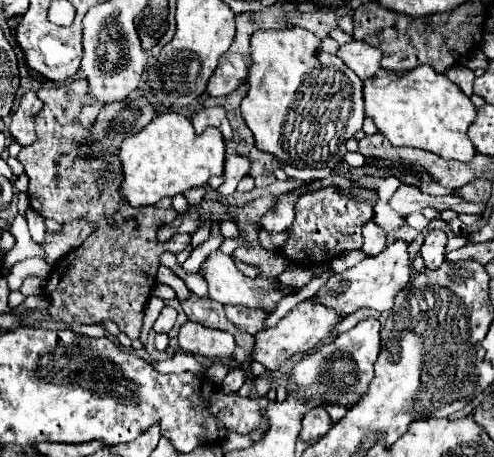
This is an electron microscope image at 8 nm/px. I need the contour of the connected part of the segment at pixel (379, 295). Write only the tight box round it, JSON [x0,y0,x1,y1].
[316,238,412,316]

